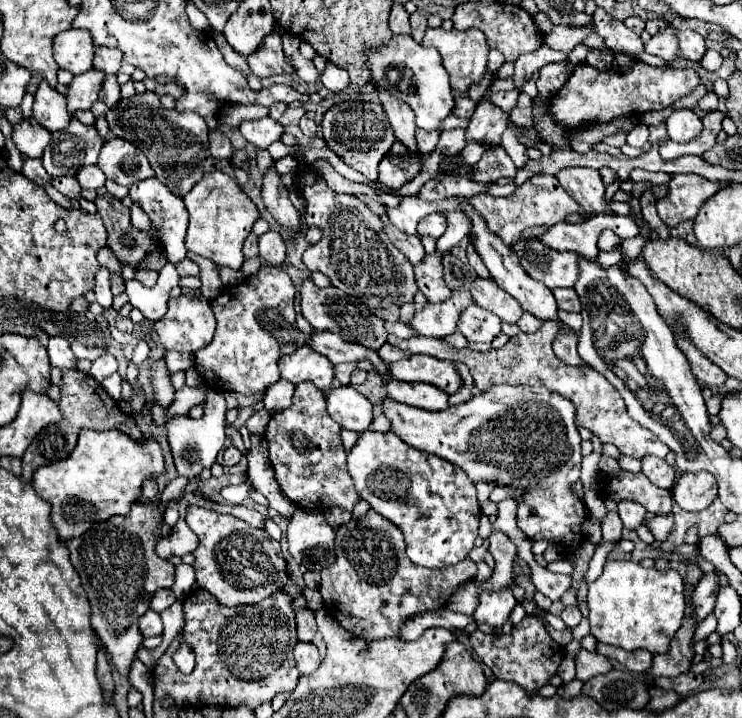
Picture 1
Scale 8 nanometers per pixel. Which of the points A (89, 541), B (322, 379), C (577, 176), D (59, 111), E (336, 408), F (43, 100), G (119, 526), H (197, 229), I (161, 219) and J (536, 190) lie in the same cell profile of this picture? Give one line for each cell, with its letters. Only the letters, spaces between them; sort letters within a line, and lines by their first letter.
A G
B
C
D F
E
H
I
J

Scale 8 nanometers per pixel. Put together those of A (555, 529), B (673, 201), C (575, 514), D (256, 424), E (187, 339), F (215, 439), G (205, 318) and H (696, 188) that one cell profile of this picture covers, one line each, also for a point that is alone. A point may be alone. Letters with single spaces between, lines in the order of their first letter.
A C
B H
D
E G
F

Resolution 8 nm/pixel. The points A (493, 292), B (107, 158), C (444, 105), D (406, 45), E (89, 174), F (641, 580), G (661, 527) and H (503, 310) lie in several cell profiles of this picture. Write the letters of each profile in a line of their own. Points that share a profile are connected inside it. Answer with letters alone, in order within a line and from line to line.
A H
B
C D
E
F
G

